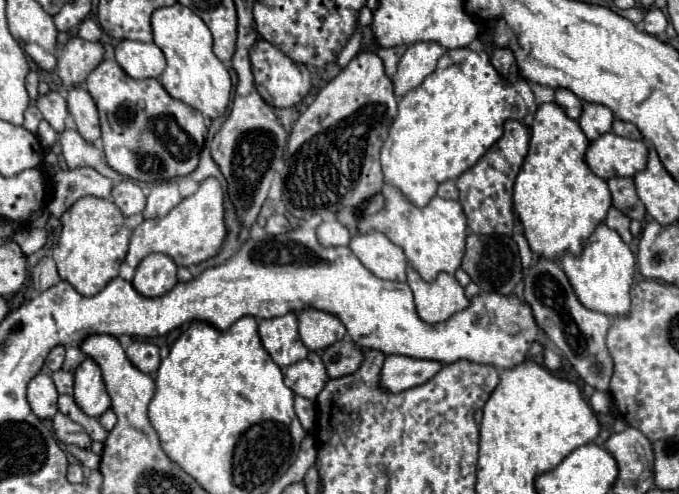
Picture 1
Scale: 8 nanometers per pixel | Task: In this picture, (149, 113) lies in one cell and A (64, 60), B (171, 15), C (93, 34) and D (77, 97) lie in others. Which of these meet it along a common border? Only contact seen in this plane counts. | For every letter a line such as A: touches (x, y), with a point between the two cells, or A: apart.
A: touches (92, 71)
B: touches (180, 99)
C: apart
D: touches (96, 109)

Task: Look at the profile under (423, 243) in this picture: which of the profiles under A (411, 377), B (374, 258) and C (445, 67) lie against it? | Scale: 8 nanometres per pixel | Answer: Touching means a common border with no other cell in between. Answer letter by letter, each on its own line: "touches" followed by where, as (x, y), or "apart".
A: apart
B: touches (389, 239)
C: touches (408, 199)

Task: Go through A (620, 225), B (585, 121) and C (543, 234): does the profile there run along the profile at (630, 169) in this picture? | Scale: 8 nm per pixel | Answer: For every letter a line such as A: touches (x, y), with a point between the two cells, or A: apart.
A: apart
B: touches (601, 135)
C: touches (589, 166)

